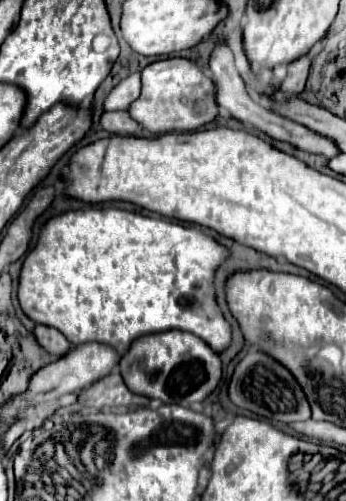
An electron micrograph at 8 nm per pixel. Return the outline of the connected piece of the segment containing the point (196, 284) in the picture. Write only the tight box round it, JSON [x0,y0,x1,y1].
[18,207,232,355]

